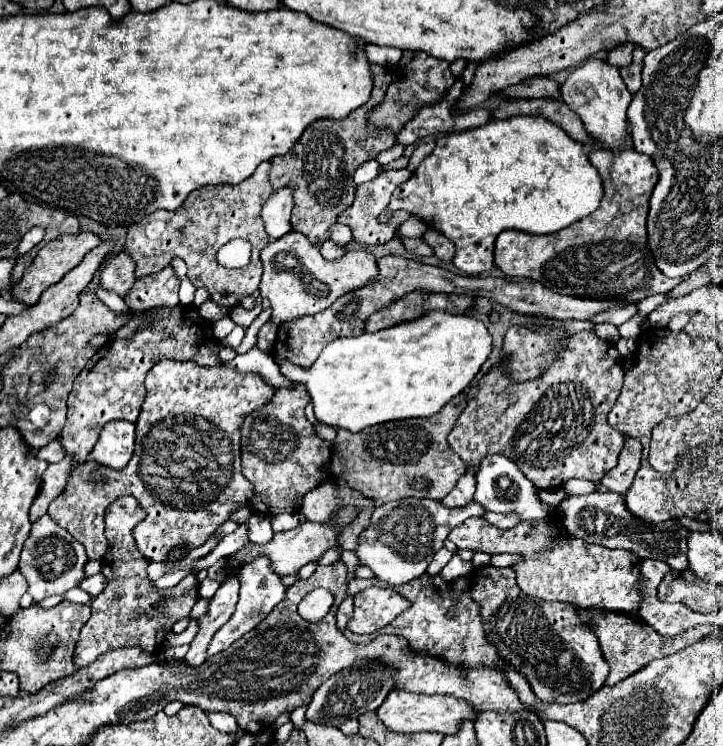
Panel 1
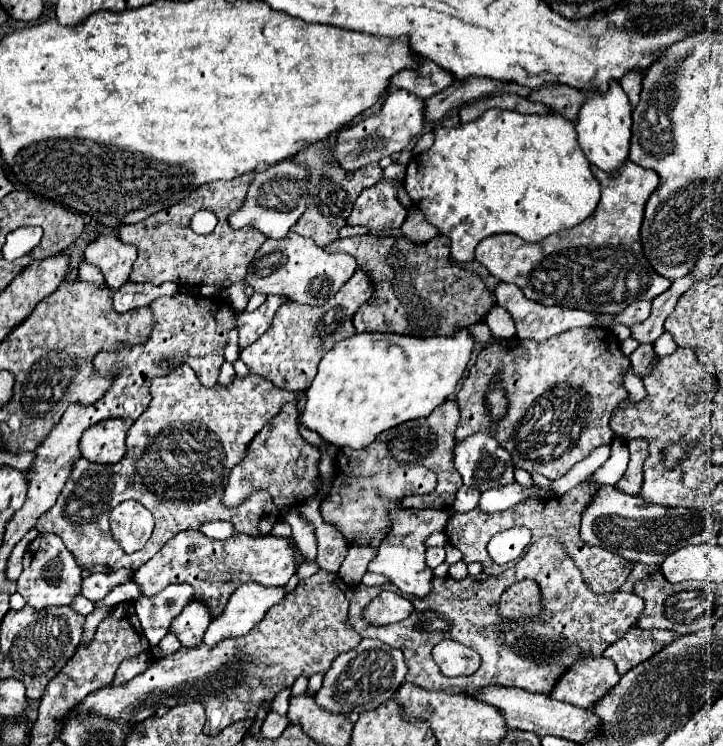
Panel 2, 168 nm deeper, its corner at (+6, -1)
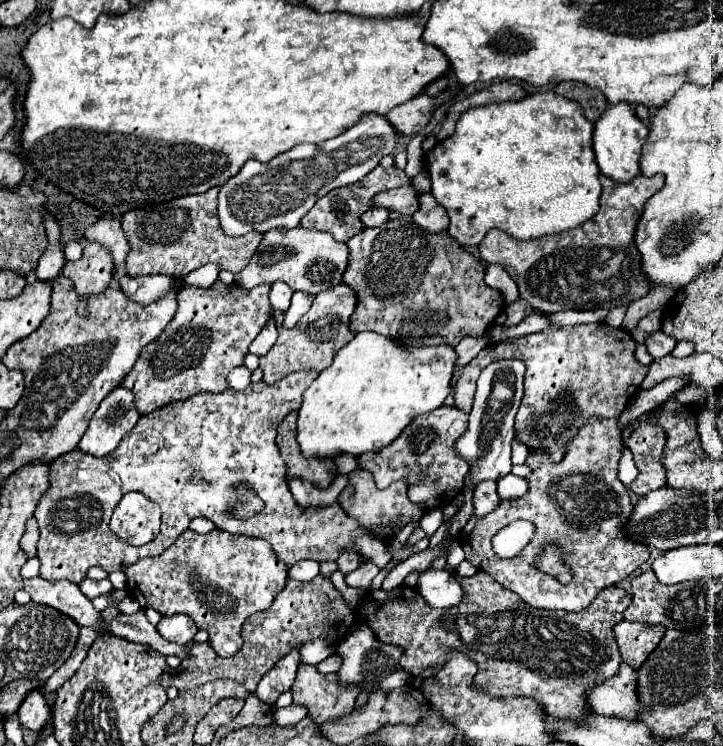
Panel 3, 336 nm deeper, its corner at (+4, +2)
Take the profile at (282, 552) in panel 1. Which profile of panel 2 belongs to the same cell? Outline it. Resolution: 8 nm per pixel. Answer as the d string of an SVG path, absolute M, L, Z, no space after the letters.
M182 531L172 537L148 563L144 563L136 573L134 581L142 587L142 595L152 597L170 583L190 583L194 587L194 597L204 599L214 615L220 615L224 603L242 583L256 581L266 587L286 585L296 573L296 547L292 547L290 537L252 537L234 535L224 541L206 539L200 531Z

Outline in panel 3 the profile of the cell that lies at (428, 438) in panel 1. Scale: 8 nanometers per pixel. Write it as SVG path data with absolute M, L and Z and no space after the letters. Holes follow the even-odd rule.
M436 408L430 414L422 414L414 418L400 438L392 442L388 448L380 452L362 454L358 460L362 468L374 474L376 486L386 488L396 480L404 480L408 485L408 497L412 502L424 502L428 510L448 506L464 488L464 478L470 470L466 460L454 452L454 440L466 432L468 414L460 412L458 408ZM400 454L400 456L398 456ZM422 472L424 477L421 476Z

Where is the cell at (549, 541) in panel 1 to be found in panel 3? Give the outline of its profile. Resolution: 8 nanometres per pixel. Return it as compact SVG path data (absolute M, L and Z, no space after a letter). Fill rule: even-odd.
M592 418L578 430L578 436L568 442L560 462L554 462L548 450L540 448L538 452L530 452L526 458L526 466L530 466L530 474L526 476L530 492L518 500L502 500L502 504L484 518L472 516L468 520L466 528L458 534L466 560L490 574L504 588L516 592L532 608L566 612L588 608L600 590L622 582L638 570L648 560L650 552L644 544L630 540L624 530L632 512L632 502L626 486L618 480L618 462L624 450L620 432L618 418ZM514 520L532 522L536 534L518 556L500 558L492 550L492 538ZM546 542L556 542L564 551L565 562L574 574L568 586L562 586L556 578L530 566L530 562L542 553Z

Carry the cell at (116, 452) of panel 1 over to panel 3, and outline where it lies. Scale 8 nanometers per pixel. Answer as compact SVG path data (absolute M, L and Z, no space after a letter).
M122 386L114 388L114 392L102 400L90 418L88 430L84 432L78 450L92 456L108 456L136 426L138 418L140 414L134 404L134 394Z

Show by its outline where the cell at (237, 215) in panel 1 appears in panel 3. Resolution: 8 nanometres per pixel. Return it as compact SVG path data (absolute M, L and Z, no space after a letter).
M210 188L204 194L192 194L192 196L182 196L164 204L154 204L150 208L138 208L130 210L122 216L122 230L126 234L126 240L130 244L130 256L126 256L126 274L128 276L142 276L142 274L166 274L166 276L186 276L188 272L214 262L220 264L222 270L230 272L240 272L256 252L262 234L260 232L250 232L242 238L230 238L222 232L218 218L216 218L216 196L220 188Z

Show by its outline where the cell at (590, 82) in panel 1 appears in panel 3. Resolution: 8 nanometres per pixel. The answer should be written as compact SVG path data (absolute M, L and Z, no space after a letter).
M610 104L594 128L594 152L600 172L614 182L630 182L640 174L640 156L646 138L648 126L634 116L634 108L630 104Z

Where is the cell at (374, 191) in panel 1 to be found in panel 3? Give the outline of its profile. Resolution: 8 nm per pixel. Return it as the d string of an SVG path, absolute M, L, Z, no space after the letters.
M406 184L394 190L386 190L374 196L374 206L384 206L392 212L414 214L418 210L418 190L414 184Z

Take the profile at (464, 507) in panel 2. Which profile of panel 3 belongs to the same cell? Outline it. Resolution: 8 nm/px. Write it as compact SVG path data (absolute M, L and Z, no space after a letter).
M486 480L486 482L476 486L474 512L478 516L486 516L486 514L494 512L494 508L498 508L498 504L500 504L500 500L498 500L498 492L496 492L496 482L494 480Z

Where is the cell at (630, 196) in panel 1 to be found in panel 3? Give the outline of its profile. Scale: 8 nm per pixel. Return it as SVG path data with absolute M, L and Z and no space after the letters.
M640 174L632 182L618 186L606 176L600 176L600 184L600 210L582 226L526 242L516 240L502 230L490 230L478 246L480 258L486 264L502 266L516 282L520 298L544 312L628 306L646 296L650 284L642 274L640 254L634 248L634 230L644 202L664 186L664 176L656 174L646 178Z

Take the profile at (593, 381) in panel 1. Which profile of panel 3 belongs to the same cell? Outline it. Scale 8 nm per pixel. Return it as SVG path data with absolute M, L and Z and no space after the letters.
M576 324L564 328L546 328L536 334L528 334L522 338L506 340L498 346L484 348L462 372L454 390L454 406L462 412L470 412L476 392L476 380L480 372L494 360L502 358L518 358L526 364L526 380L524 380L524 398L520 410L516 414L516 438L524 442L530 450L546 448L552 452L554 460L564 456L564 446L576 436L576 432L590 420L590 416L612 418L620 416L634 398L634 392L640 390L644 376L648 374L648 366L642 366L636 356L636 342L632 334L624 328L612 328L604 324Z

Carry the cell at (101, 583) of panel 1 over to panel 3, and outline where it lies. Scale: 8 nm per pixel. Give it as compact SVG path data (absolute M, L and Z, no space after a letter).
M82 580L80 582L80 590L82 590L82 594L88 600L94 600L100 594L112 592L112 582L110 580L100 580L100 582L96 582L96 580Z

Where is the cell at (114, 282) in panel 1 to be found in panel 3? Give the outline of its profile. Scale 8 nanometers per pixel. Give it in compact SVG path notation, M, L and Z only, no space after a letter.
M102 218L98 222L94 222L86 232L86 238L88 240L94 240L94 242L100 242L102 246L106 246L114 258L114 268L120 268L130 252L130 246L124 238L124 232L122 232L122 226L120 226L120 220L108 220L108 218Z

